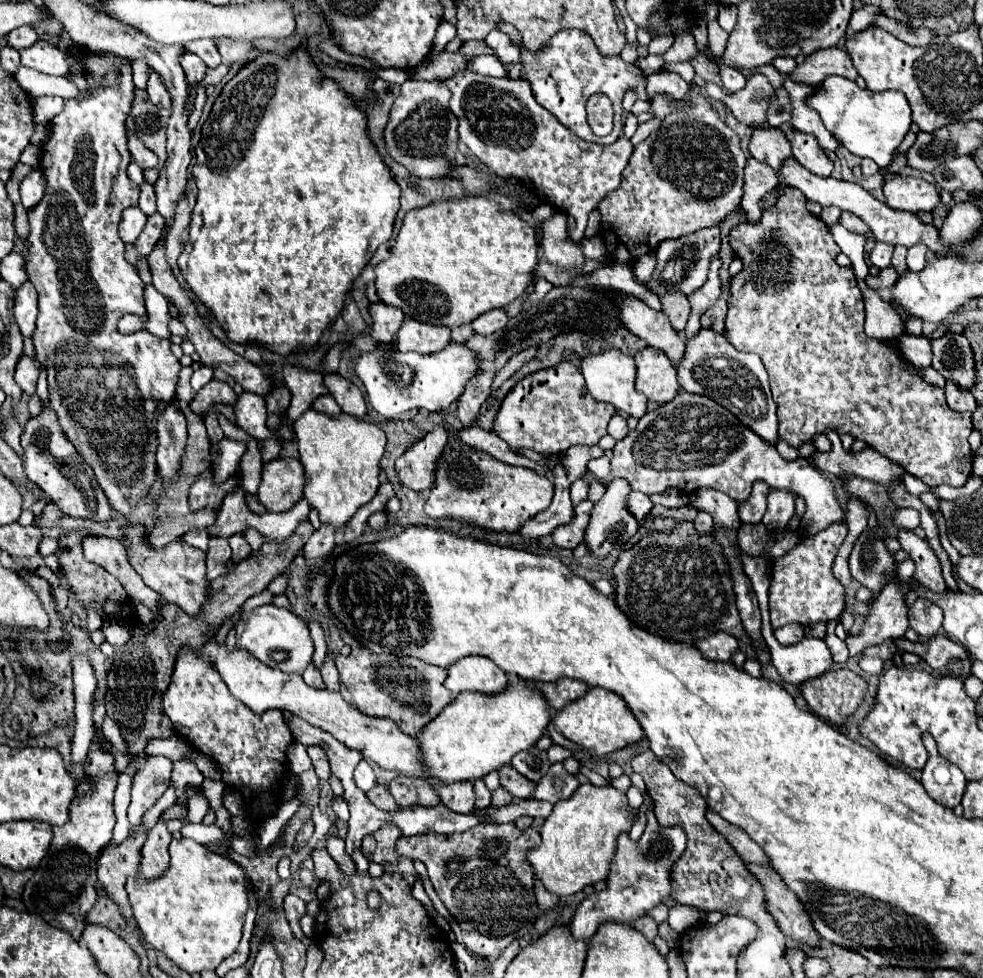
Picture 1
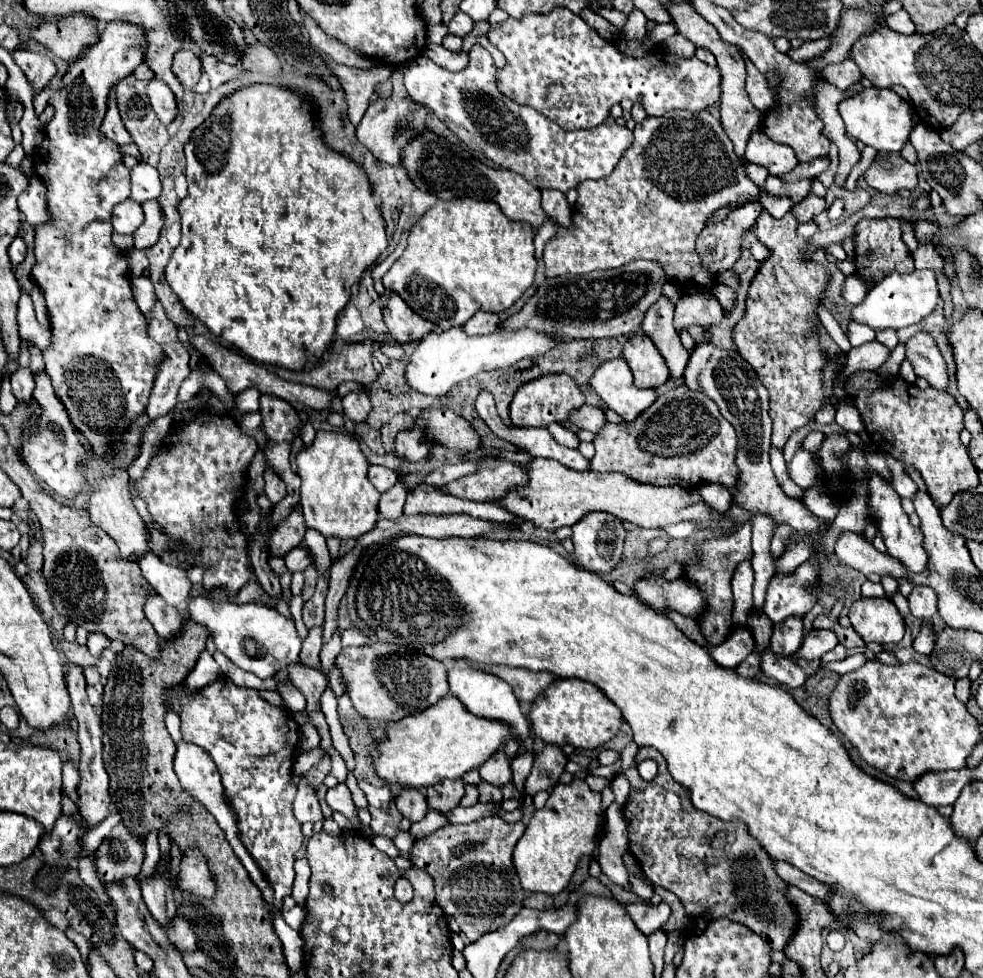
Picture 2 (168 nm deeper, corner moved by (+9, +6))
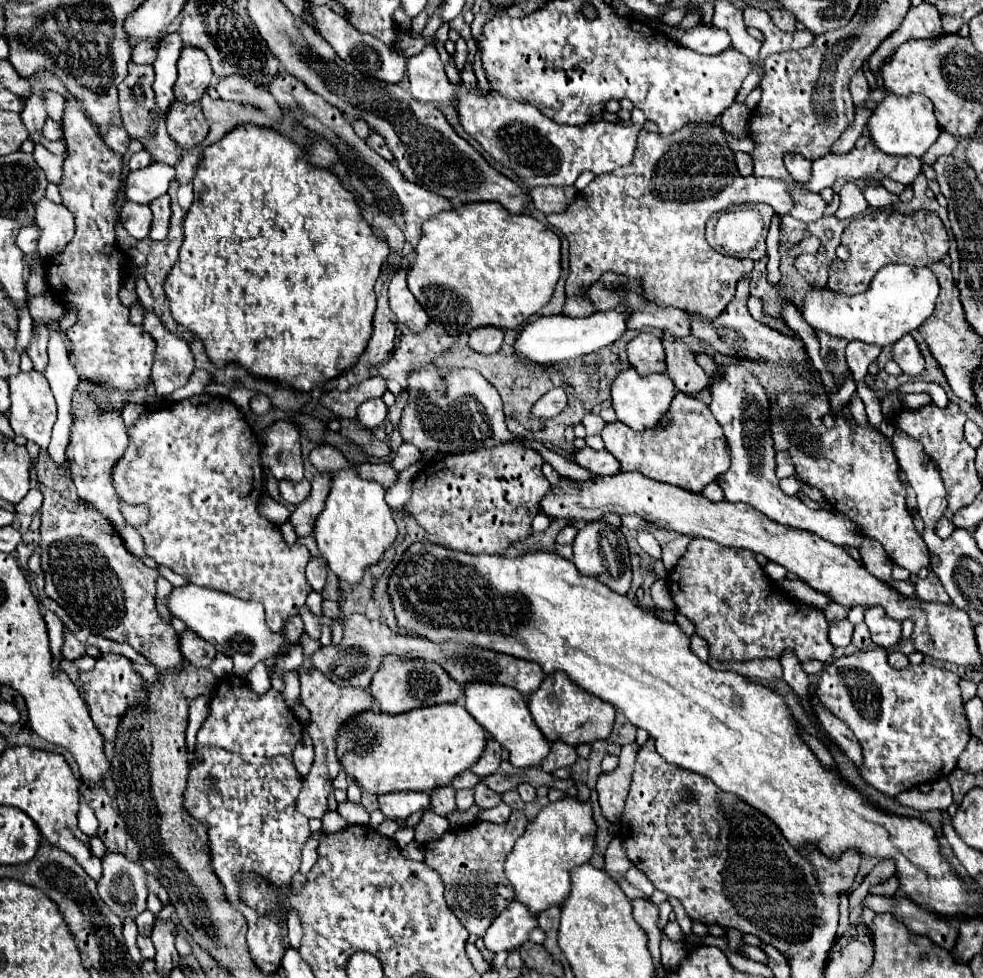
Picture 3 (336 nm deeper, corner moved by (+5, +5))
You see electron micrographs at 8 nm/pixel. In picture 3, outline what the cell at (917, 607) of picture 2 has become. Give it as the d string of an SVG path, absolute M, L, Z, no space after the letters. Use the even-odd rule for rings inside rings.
M933 570L927 572L927 576L919 578L915 584L915 594L923 602L939 602L939 604L949 604L949 596L945 588L941 586L941 580Z

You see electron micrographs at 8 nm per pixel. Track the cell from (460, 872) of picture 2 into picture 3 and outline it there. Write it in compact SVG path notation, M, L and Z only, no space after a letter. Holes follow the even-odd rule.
M513 810L511 818L503 824L495 824L495 822L477 822L471 826L461 826L455 828L447 834L443 834L439 840L433 840L429 844L425 844L425 864L431 866L433 870L437 870L445 882L445 900L449 904L449 908L453 910L453 914L461 920L461 924L475 936L483 938L489 924L515 900L513 896L513 886L509 886L509 880L505 876L503 864L507 854L511 852L513 844L523 836L525 828L527 828L529 820L525 818L523 812Z

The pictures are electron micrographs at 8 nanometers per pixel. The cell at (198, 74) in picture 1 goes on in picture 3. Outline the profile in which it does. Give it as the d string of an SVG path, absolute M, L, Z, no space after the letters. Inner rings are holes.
M185 46L179 56L179 78L175 82L175 98L187 104L195 104L207 90L213 78L213 70L209 68L209 58L205 52L197 48Z

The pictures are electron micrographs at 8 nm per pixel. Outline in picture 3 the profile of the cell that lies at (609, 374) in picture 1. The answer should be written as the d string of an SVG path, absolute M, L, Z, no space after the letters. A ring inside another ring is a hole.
M633 368L619 372L611 386L611 400L617 418L637 432L653 428L659 422L659 418L667 412L673 396L675 396L675 384L669 380L667 374L653 374L641 378Z

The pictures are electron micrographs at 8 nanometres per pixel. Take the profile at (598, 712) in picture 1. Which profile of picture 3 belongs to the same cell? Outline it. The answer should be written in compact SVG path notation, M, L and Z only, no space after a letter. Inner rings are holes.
M563 672L547 676L541 688L529 696L527 704L531 708L533 720L539 724L539 730L549 742L563 742L569 746L595 744L607 740L613 732L615 708L603 700L597 700L597 696L591 696L583 688L577 688L577 684L573 684L573 680L569 680L569 676Z

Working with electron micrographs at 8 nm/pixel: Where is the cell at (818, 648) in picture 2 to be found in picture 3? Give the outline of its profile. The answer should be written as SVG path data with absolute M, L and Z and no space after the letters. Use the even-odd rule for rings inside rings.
M839 620L839 622L835 622L835 624L829 626L829 642L835 648L849 646L851 634L853 634L853 624L849 624L847 620Z

